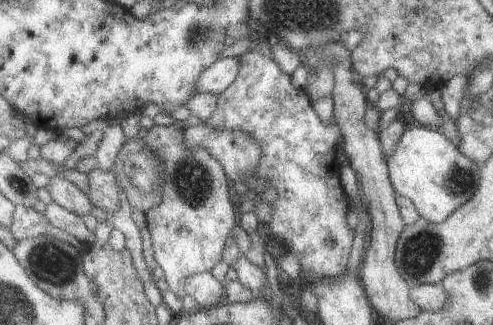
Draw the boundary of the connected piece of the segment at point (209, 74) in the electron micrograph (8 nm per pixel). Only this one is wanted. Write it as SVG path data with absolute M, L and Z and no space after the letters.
M237 56L215 60L196 79L195 89L197 93L211 93L219 95L232 84L237 77L239 58Z

